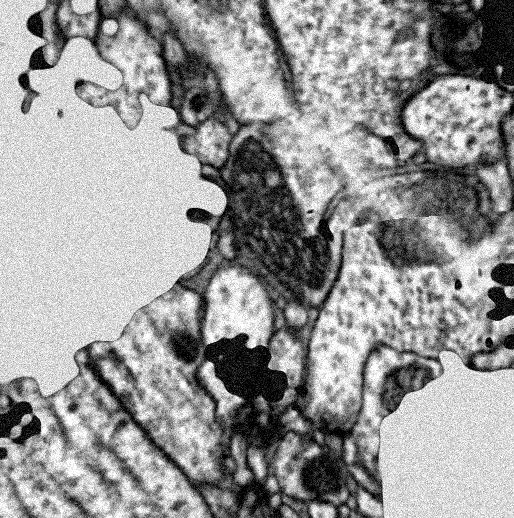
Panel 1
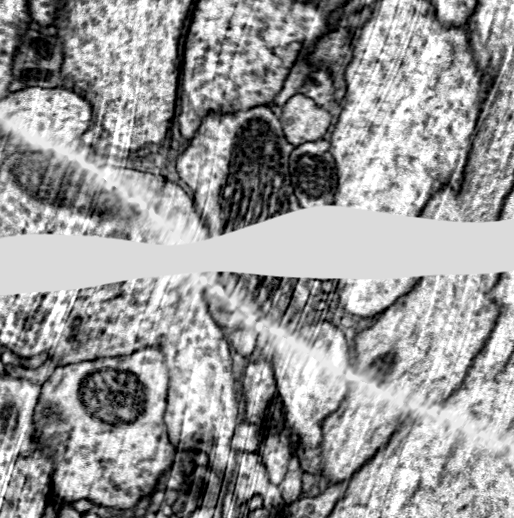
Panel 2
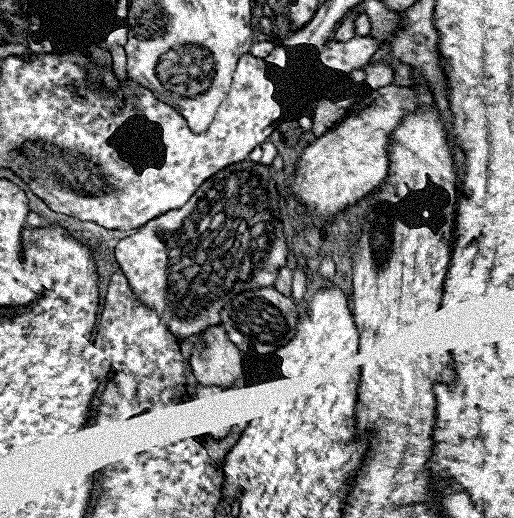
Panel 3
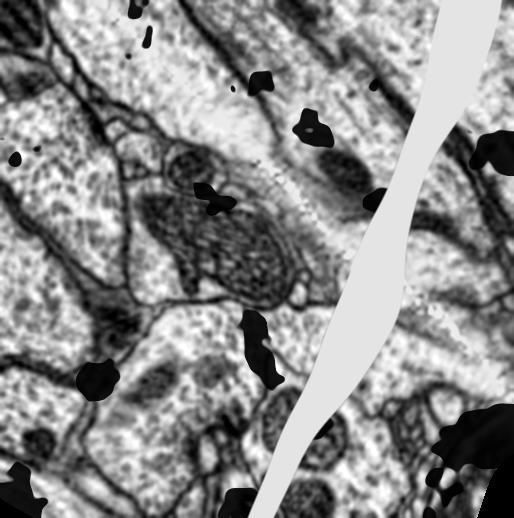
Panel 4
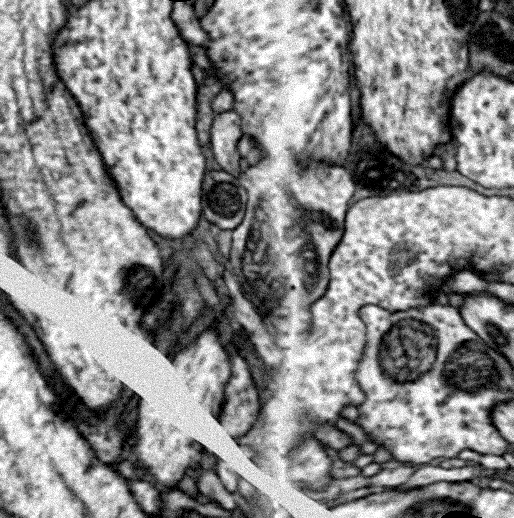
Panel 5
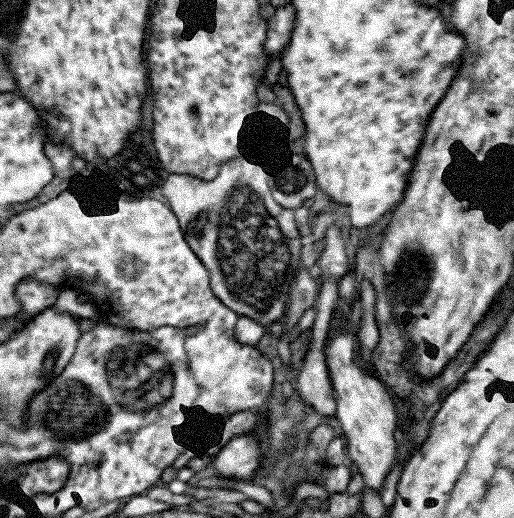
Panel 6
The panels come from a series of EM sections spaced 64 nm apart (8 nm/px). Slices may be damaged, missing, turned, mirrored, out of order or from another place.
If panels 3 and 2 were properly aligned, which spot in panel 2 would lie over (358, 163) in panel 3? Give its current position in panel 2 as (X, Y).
(322, 389)

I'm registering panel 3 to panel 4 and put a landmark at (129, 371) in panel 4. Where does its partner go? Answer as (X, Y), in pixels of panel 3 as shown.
(67, 199)

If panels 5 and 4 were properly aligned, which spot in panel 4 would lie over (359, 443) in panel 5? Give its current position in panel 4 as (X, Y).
(407, 430)

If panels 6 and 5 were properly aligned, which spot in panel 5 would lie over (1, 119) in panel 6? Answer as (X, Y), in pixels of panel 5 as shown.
(490, 107)

